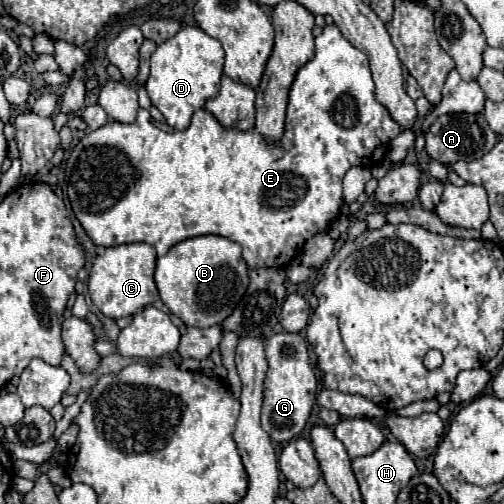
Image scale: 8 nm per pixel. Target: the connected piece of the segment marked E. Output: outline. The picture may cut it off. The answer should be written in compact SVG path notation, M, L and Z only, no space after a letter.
M332 24L332 26L324 26L324 32L316 38L316 56L306 62L290 88L290 96L288 96L288 110L286 110L286 126L284 126L284 136L278 142L268 142L262 134L258 134L254 128L250 130L238 130L238 128L224 128L210 112L206 112L204 108L196 110L192 116L192 122L186 130L172 130L168 126L158 124L148 110L140 108L138 110L138 118L130 124L122 124L122 122L108 122L102 128L88 132L72 150L70 158L66 160L66 168L64 168L64 178L66 178L66 192L72 204L72 210L76 214L76 218L80 220L82 228L86 230L86 234L94 240L96 246L116 246L116 244L128 244L128 242L146 242L150 246L156 248L158 256L166 254L174 244L194 238L194 236L204 236L204 234L216 234L216 236L224 236L230 238L232 242L238 242L242 246L242 256L248 264L248 270L258 270L258 268L288 268L290 262L298 256L298 252L302 250L302 246L316 234L326 234L330 224L340 216L340 208L342 208L342 178L344 174L352 168L352 166L369 166L372 168L377 165L387 152L389 142L392 142L398 134L402 132L400 124L396 120L392 120L390 112L386 110L386 106L382 106L376 96L374 96L374 80L370 74L370 66L368 66L368 56L354 48L346 38L342 38L340 30Z

